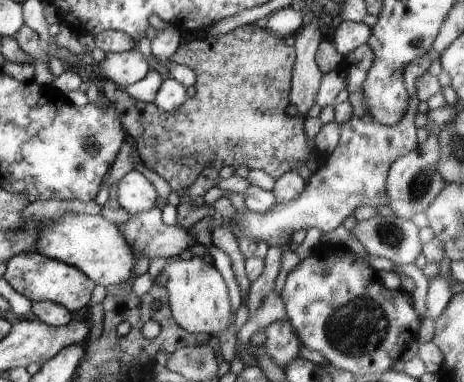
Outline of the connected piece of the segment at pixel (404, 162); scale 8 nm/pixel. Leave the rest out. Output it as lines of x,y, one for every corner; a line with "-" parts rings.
429,134
428,139
419,143
415,150
390,163
385,181
388,206
396,216
421,214
433,202
446,185
439,172
440,144
437,135

